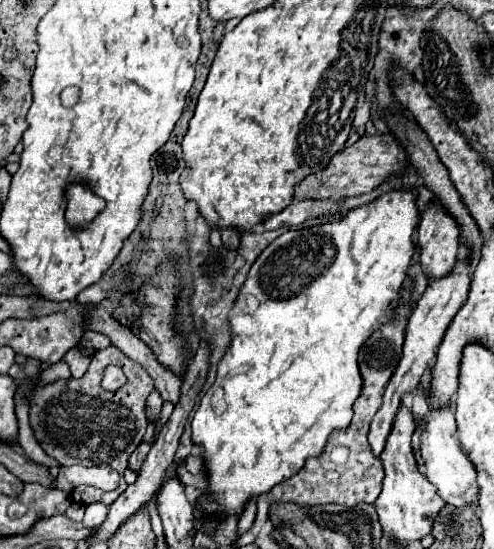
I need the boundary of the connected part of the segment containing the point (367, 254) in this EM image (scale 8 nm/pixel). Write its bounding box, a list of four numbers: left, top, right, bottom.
[193,191,419,515]

